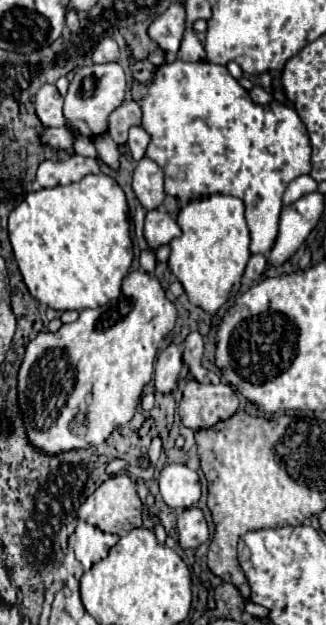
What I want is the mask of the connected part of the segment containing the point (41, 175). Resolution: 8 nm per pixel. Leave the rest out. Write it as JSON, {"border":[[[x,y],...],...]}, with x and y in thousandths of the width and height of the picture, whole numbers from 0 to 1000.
{"border":[[[221,246],[209,256],[141,256],[110,275],[110,288],[129,301],[166,301],[178,294],[215,294],[264,278],[301,278],[307,262],[294,253],[258,253]]]}

